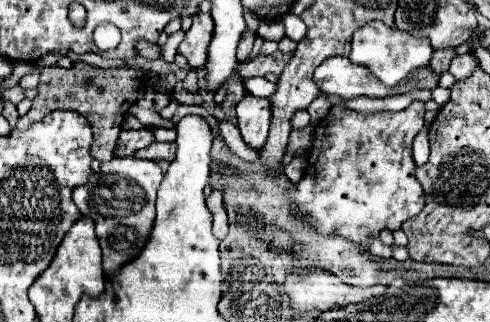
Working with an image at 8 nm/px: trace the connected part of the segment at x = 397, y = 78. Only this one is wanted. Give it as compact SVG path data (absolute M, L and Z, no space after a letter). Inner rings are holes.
M374 20L354 32L352 36L352 52L350 60L354 64L366 66L370 74L382 82L386 88L396 88L402 80L406 80L410 74L416 70L424 68L430 64L434 54L434 48L430 46L430 38L420 38L420 36L410 36L410 32L402 32L394 26L386 26L380 20Z

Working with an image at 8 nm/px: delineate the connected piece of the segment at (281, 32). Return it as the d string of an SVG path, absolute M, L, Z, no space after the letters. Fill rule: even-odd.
M261 20L257 34L266 41L278 42L285 36L285 28L282 22Z

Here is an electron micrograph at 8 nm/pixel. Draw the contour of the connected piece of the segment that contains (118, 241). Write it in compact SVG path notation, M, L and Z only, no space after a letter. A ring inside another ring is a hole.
M112 158L100 166L100 172L94 172L84 186L74 188L72 198L78 210L96 222L96 234L102 246L102 264L104 274L112 276L142 252L154 224L154 202L156 190L164 174L158 162L138 160L138 158Z

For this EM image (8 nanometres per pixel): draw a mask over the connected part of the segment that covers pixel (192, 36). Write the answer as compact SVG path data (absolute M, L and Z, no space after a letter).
M196 14L192 18L192 26L186 32L178 52L188 60L192 68L202 68L206 64L206 48L212 38L214 22L210 14Z

